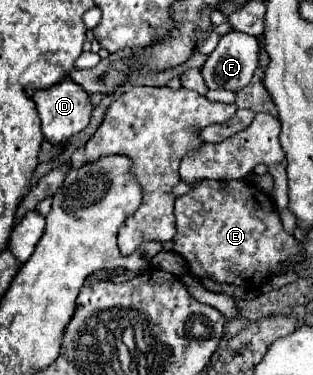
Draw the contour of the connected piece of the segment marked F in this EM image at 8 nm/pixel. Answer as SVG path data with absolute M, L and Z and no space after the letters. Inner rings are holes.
M228 32L220 38L216 50L202 66L202 78L210 90L240 90L250 80L258 66L256 38L240 32Z

